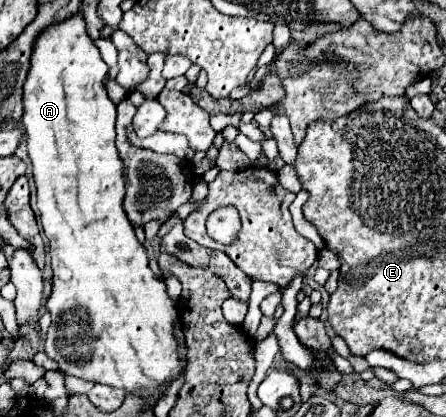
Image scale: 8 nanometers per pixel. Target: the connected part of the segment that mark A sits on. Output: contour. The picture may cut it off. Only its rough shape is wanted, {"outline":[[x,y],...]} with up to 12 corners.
{"outline":[[71,16],[23,86],[65,374],[155,388],[177,310],[121,208],[109,66]]}

